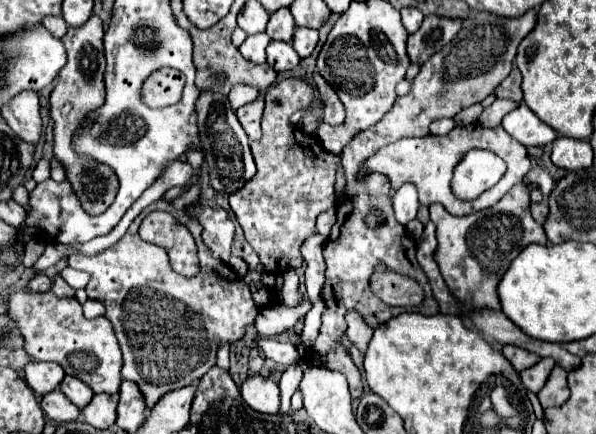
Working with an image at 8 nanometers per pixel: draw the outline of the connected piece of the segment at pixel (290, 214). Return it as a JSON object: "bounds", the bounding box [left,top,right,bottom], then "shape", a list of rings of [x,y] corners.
{"bounds":[230,79,338,273],"shape":[[[284,79],[266,91],[264,95],[266,105],[262,113],[262,139],[260,143],[252,143],[252,155],[254,155],[258,171],[250,183],[246,183],[240,191],[236,191],[236,195],[230,195],[230,207],[246,235],[246,241],[258,253],[260,263],[264,265],[268,273],[278,273],[286,265],[300,267],[302,243],[310,235],[318,233],[316,217],[334,205],[332,197],[334,197],[334,173],[338,165],[338,155],[328,155],[328,151],[324,151],[314,137],[290,125],[290,115],[306,107],[312,101],[312,93],[314,89],[308,83],[298,81],[298,79]]]}

